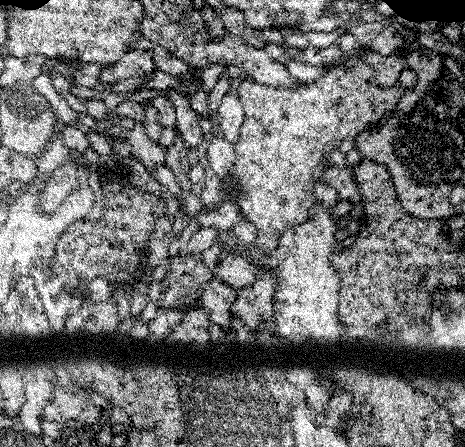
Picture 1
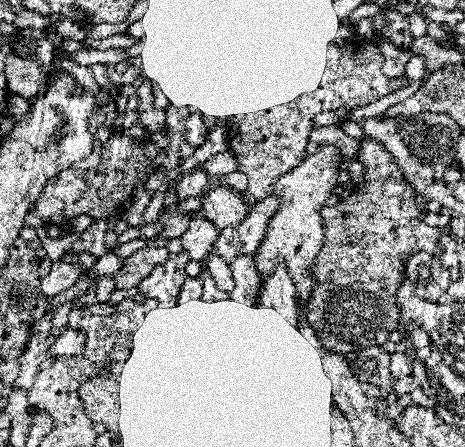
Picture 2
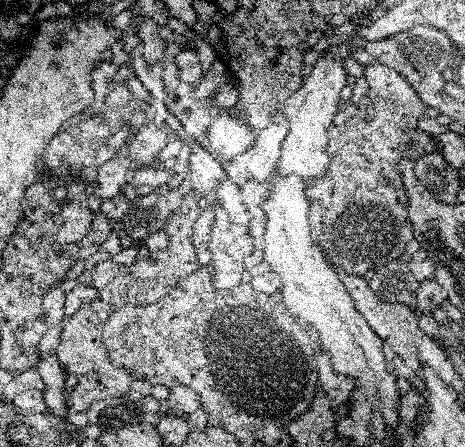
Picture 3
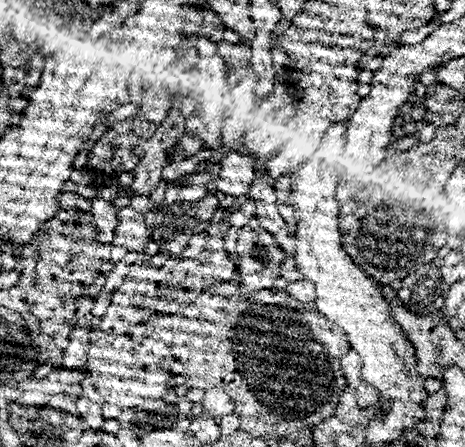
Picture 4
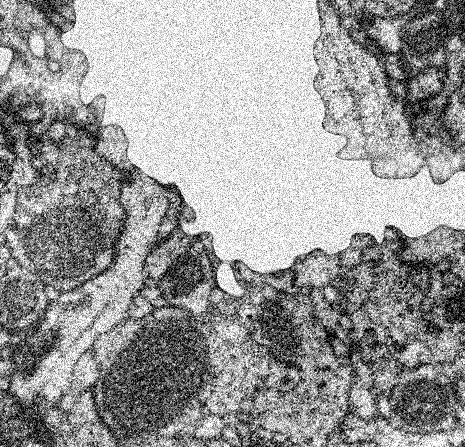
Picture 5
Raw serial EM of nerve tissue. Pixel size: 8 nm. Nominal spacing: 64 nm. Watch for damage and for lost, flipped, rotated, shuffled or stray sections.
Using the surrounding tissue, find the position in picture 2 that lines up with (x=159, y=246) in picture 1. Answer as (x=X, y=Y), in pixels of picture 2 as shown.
(x=148, y=188)

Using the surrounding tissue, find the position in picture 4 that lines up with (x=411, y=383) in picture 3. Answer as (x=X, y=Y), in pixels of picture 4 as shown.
(x=442, y=389)

